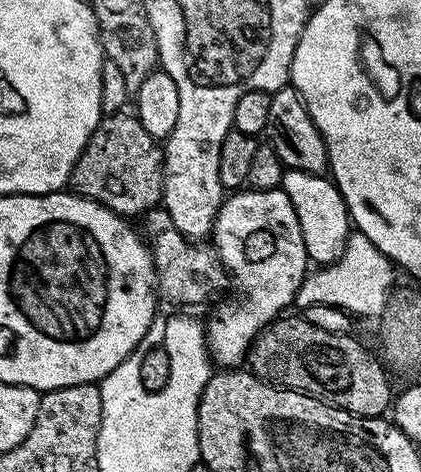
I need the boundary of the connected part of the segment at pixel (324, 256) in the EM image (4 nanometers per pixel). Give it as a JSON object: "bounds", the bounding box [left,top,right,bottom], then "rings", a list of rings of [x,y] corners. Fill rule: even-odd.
{"bounds":[280,169,351,267],"rings":[[[285,169],[280,189],[291,199],[299,227],[303,231],[303,243],[310,262],[324,267],[338,261],[343,255],[345,244],[351,232],[349,208],[345,206],[343,195],[328,176],[308,173],[298,169]]]}

